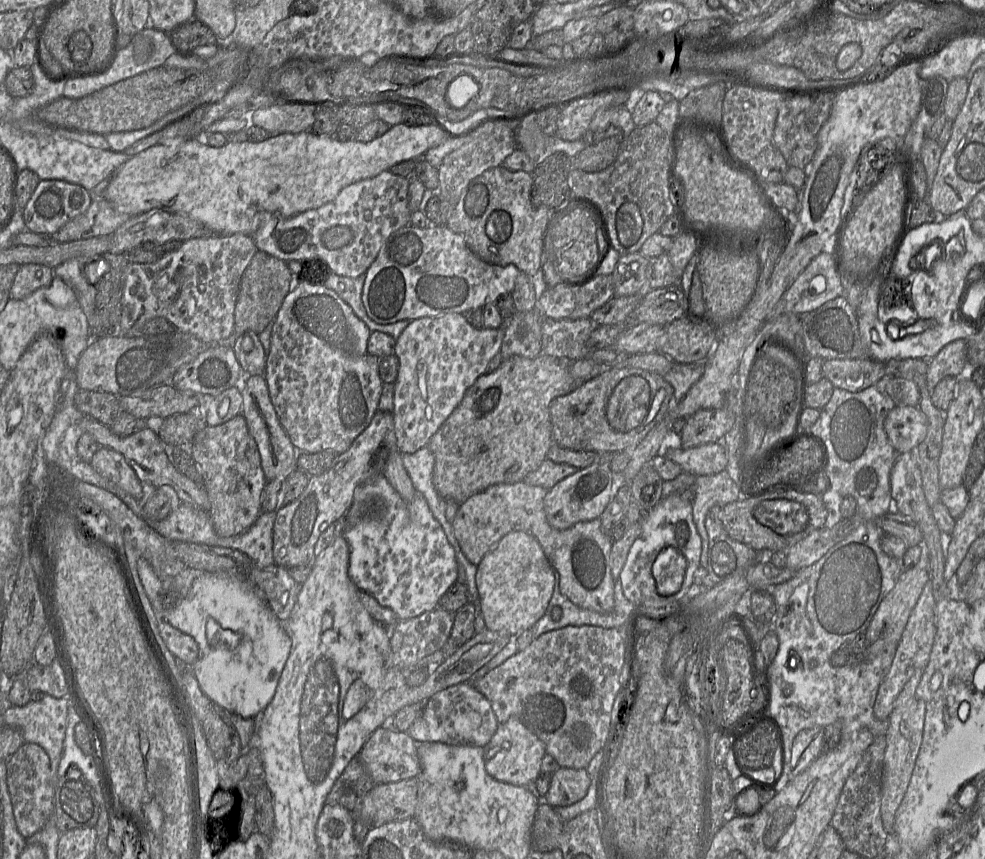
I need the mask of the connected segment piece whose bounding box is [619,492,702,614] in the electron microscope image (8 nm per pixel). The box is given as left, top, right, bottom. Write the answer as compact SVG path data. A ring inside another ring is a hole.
M674 492L660 502L643 518L641 534L632 544L626 562L620 573L619 581L625 597L636 606L637 614L648 614L651 609L665 607L672 603L686 604L686 595L694 584L694 573L700 566L701 537L693 521L692 502L684 501ZM673 547L682 553L686 560L685 576L680 589L668 596L658 593L652 575L652 565L657 555L665 548Z

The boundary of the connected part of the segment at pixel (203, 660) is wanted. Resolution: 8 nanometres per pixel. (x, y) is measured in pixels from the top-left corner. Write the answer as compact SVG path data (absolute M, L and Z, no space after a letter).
M140 557L137 561L137 571L142 586L149 600L151 601L156 614L160 615L175 628L192 636L197 642L200 649L200 656L198 660L192 665L192 669L203 693L211 700L211 702L213 702L214 705L219 705L220 707L223 707L228 711L232 711L233 713L236 713L244 718L255 718L257 715L259 715L267 707L275 694L279 678L289 657L292 646L291 638L288 635L286 629L267 604L264 591L256 586L253 582L250 582L247 577L245 577L245 579L244 572L204 572L201 576L194 580L192 587L185 598L183 598L175 607L166 607L165 603L163 602L162 582L148 560Z

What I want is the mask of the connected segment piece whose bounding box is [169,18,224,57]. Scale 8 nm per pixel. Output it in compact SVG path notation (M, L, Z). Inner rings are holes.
M196 18L177 26L169 33L170 39L182 57L189 57L199 47L216 45L218 50L224 43L218 41L216 35Z

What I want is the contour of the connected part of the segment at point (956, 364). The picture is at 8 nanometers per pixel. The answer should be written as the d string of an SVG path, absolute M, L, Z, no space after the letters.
M957 339L945 345L929 362L926 373L929 390L946 376L958 376L967 362L967 344L964 339Z

